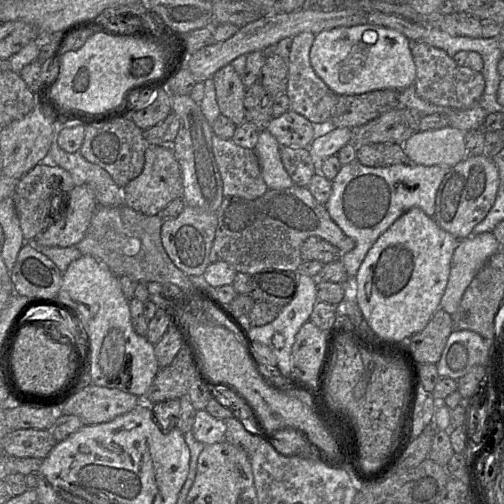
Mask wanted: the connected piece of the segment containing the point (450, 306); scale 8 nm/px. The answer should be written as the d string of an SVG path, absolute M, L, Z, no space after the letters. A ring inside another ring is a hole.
M492 232L461 239L453 253L450 275L440 308L452 315L459 307L464 292L489 258L502 248Z

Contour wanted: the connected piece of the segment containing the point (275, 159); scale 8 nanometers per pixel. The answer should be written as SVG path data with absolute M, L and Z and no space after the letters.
M261 130L254 152L268 189L286 189L294 185L280 156L281 145L267 130Z

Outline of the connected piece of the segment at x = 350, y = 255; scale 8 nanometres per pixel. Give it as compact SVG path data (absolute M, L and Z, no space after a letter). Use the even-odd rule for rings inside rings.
M355 160L341 167L332 181L332 192L325 207L332 220L355 241L355 247L341 258L349 277L355 278L378 237L405 212L418 207L433 218L436 194L446 174L446 167L413 163L368 167Z

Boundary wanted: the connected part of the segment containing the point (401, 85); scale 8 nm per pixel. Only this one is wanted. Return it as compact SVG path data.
M383 26L335 27L316 34L310 49L310 62L316 74L338 96L383 89L402 91L416 79L411 43L401 32Z

